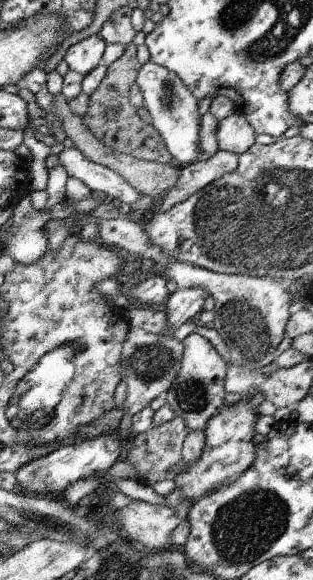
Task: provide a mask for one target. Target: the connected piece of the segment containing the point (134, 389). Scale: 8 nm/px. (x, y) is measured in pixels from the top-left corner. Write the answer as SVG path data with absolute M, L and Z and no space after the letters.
M130 327L126 331L120 352L120 362L123 366L120 375L126 382L125 399L121 402L121 406L111 407L106 413L98 416L96 421L86 424L86 427L81 427L76 434L83 439L84 437L96 437L110 429L117 430L117 425L123 414L132 415L139 412L149 404L150 400L159 396L161 392L165 392L179 370L179 359L182 355L180 342L171 336L151 333L150 329L145 332L138 327Z

